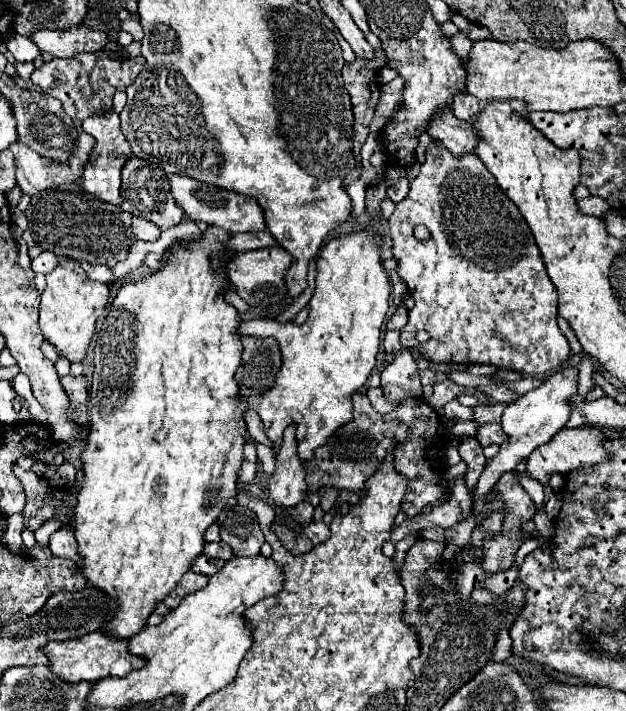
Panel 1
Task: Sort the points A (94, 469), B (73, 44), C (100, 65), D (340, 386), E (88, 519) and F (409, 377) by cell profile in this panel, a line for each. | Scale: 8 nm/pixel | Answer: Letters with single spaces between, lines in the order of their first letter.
A E
B
C
D
F

